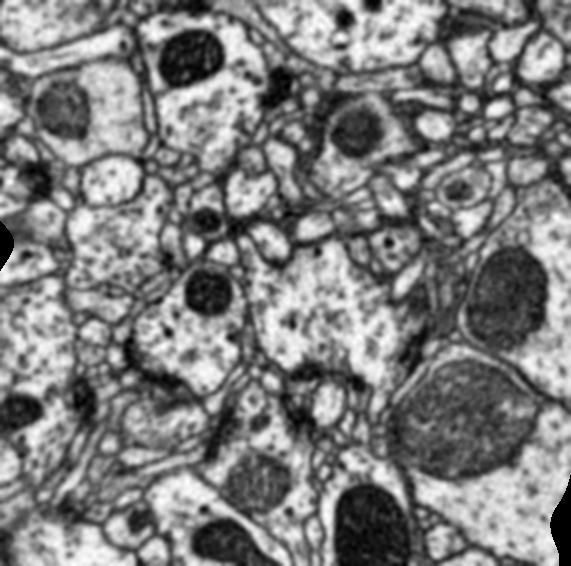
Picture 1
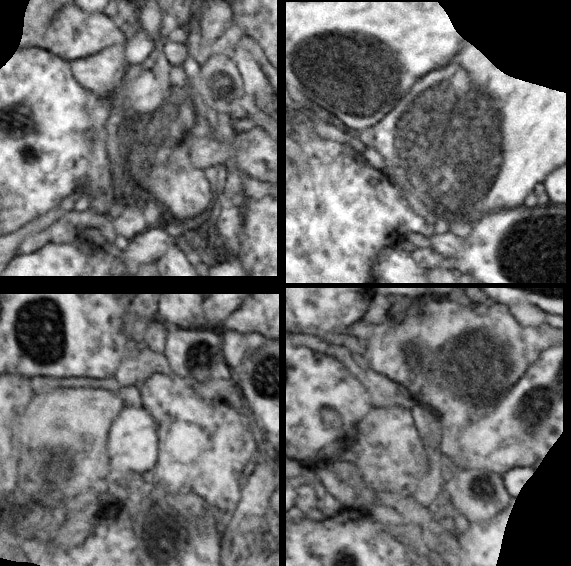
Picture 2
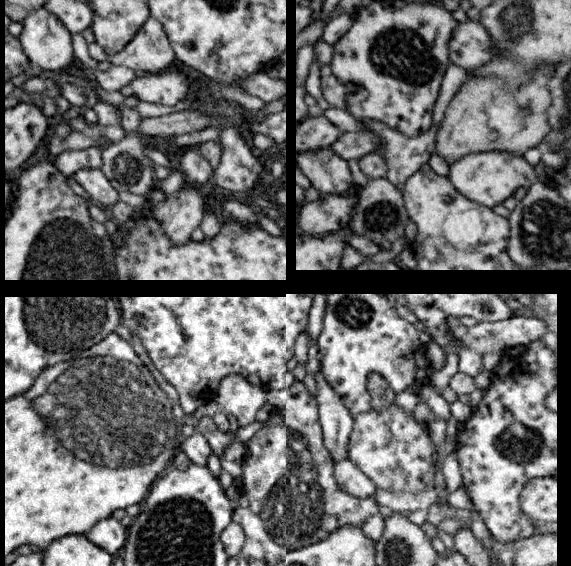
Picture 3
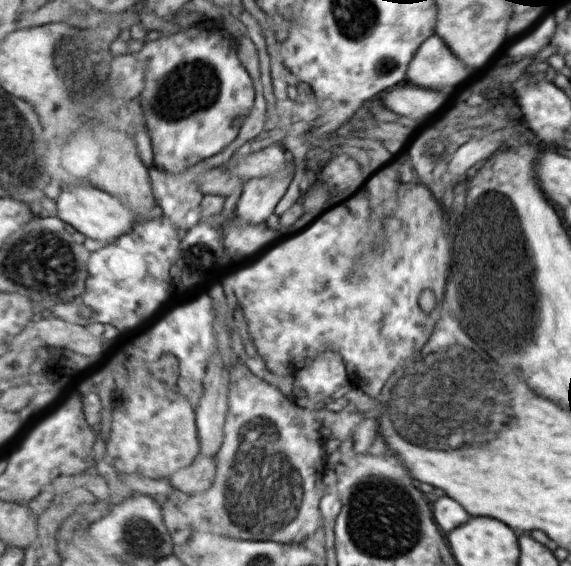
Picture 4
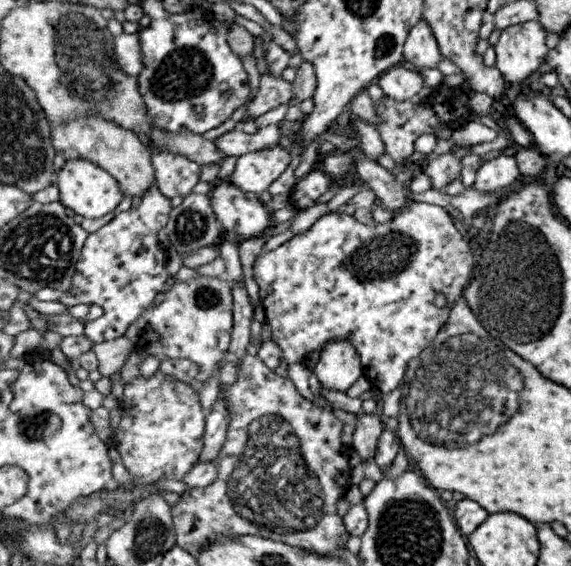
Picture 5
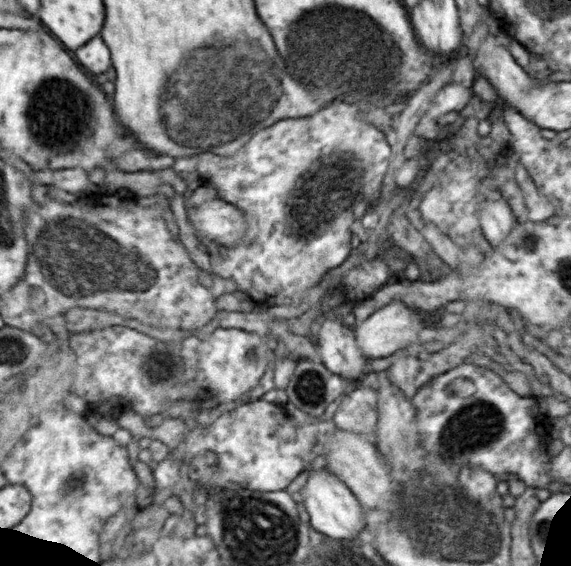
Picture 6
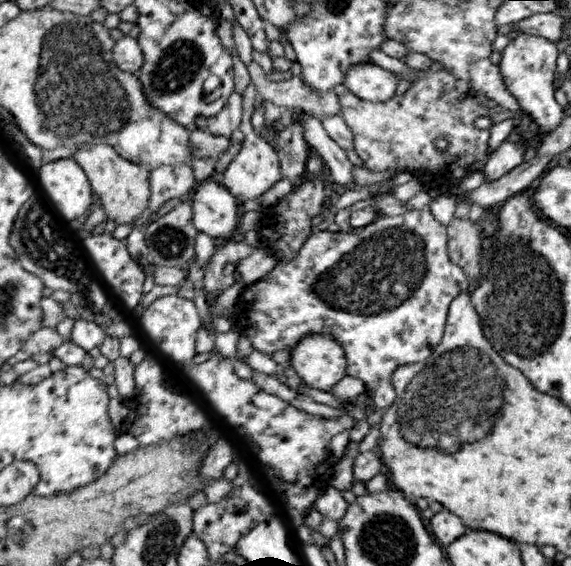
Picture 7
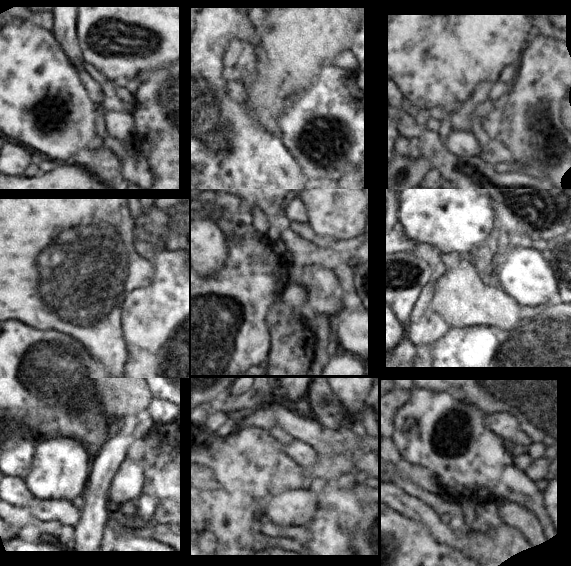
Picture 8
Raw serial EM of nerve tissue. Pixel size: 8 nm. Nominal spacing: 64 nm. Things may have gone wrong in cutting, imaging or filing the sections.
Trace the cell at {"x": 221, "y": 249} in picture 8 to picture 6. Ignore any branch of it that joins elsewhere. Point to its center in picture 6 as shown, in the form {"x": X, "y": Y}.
{"x": 216, "y": 220}

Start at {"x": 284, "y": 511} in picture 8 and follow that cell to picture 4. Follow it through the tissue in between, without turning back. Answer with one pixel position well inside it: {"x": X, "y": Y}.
{"x": 410, "y": 102}

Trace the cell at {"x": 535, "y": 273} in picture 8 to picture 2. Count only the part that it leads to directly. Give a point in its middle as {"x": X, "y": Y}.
{"x": 134, "y": 441}

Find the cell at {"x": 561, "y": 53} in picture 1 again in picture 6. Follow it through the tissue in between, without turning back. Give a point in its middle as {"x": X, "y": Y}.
{"x": 559, "y": 105}

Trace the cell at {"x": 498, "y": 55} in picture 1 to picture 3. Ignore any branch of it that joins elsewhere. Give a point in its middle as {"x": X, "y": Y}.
{"x": 73, "y": 16}

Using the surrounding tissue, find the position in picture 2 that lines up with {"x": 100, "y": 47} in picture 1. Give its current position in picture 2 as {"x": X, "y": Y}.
{"x": 3, "y": 415}

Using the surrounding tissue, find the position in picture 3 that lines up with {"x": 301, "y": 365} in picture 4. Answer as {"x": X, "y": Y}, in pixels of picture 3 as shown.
{"x": 262, "y": 379}

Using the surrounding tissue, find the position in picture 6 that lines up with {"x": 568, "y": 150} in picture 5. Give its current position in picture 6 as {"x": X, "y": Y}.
{"x": 480, "y": 43}

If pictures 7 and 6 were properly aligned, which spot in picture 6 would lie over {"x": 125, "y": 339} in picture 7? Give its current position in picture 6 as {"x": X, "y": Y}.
{"x": 175, "y": 437}

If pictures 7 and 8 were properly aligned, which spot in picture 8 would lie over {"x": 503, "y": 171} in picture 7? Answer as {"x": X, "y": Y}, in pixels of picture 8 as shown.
{"x": 125, "y": 466}

